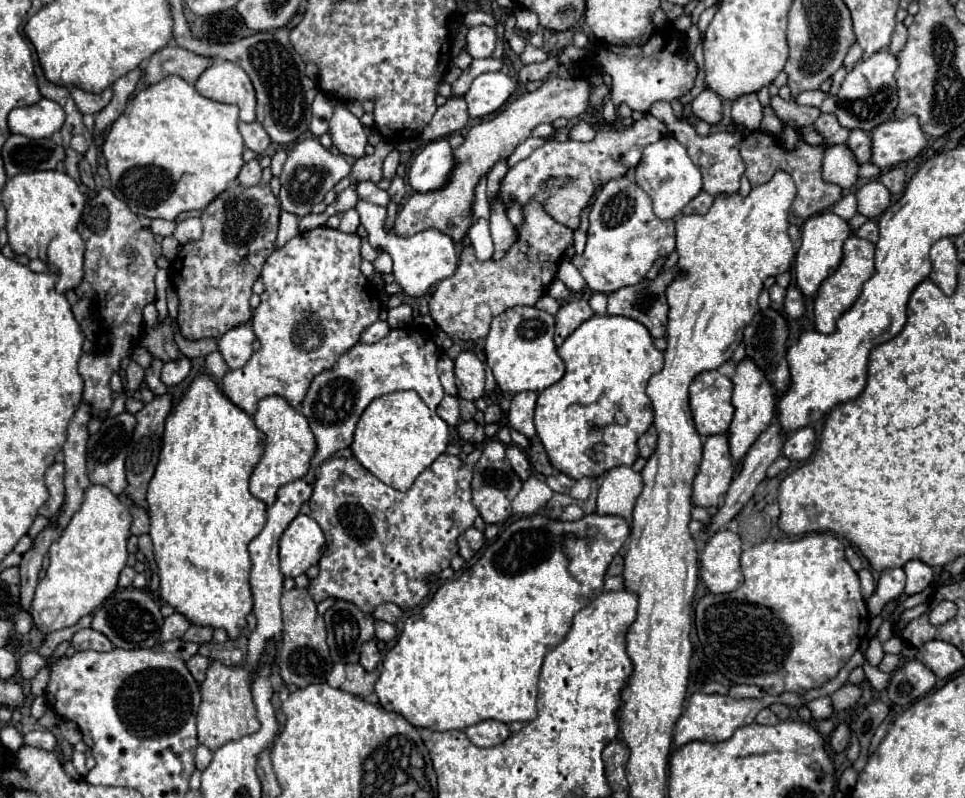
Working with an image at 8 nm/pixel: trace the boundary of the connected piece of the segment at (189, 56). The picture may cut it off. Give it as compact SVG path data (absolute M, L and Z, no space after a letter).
M167 45L161 51L153 53L151 59L145 65L145 79L147 83L159 83L161 79L169 77L169 75L179 75L181 79L185 79L187 83L195 83L197 77L213 63L213 59L209 57L201 57L195 55L193 51L175 47L175 45Z

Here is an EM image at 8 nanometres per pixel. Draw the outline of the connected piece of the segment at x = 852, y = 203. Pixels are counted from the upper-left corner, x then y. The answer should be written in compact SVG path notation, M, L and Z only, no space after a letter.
M847 193L843 195L841 201L837 201L833 207L831 207L833 213L837 213L843 221L849 221L855 213L857 213L857 199L853 193Z

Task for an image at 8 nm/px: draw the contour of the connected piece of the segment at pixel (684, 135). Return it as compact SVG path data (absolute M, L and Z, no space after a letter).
M655 101L649 109L651 115L655 115L657 119L661 119L667 129L671 131L671 135L675 139L679 139L679 143L683 143L687 147L687 153L691 155L691 161L699 167L701 175L703 175L703 189L709 193L709 195L719 195L719 193L737 193L739 191L739 179L745 171L745 163L739 155L739 147L741 147L741 141L743 137L747 137L751 131L745 129L743 133L735 131L735 133L713 133L713 135L707 135L707 137L701 137L695 133L695 129L687 123L687 121L681 121L675 117L671 105L667 101Z

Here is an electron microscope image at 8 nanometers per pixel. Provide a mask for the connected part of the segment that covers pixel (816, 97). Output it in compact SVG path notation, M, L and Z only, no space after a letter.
M803 91L801 95L795 97L795 101L799 105L815 105L815 107L819 107L823 103L823 99L825 99L825 93L821 93L821 91Z

